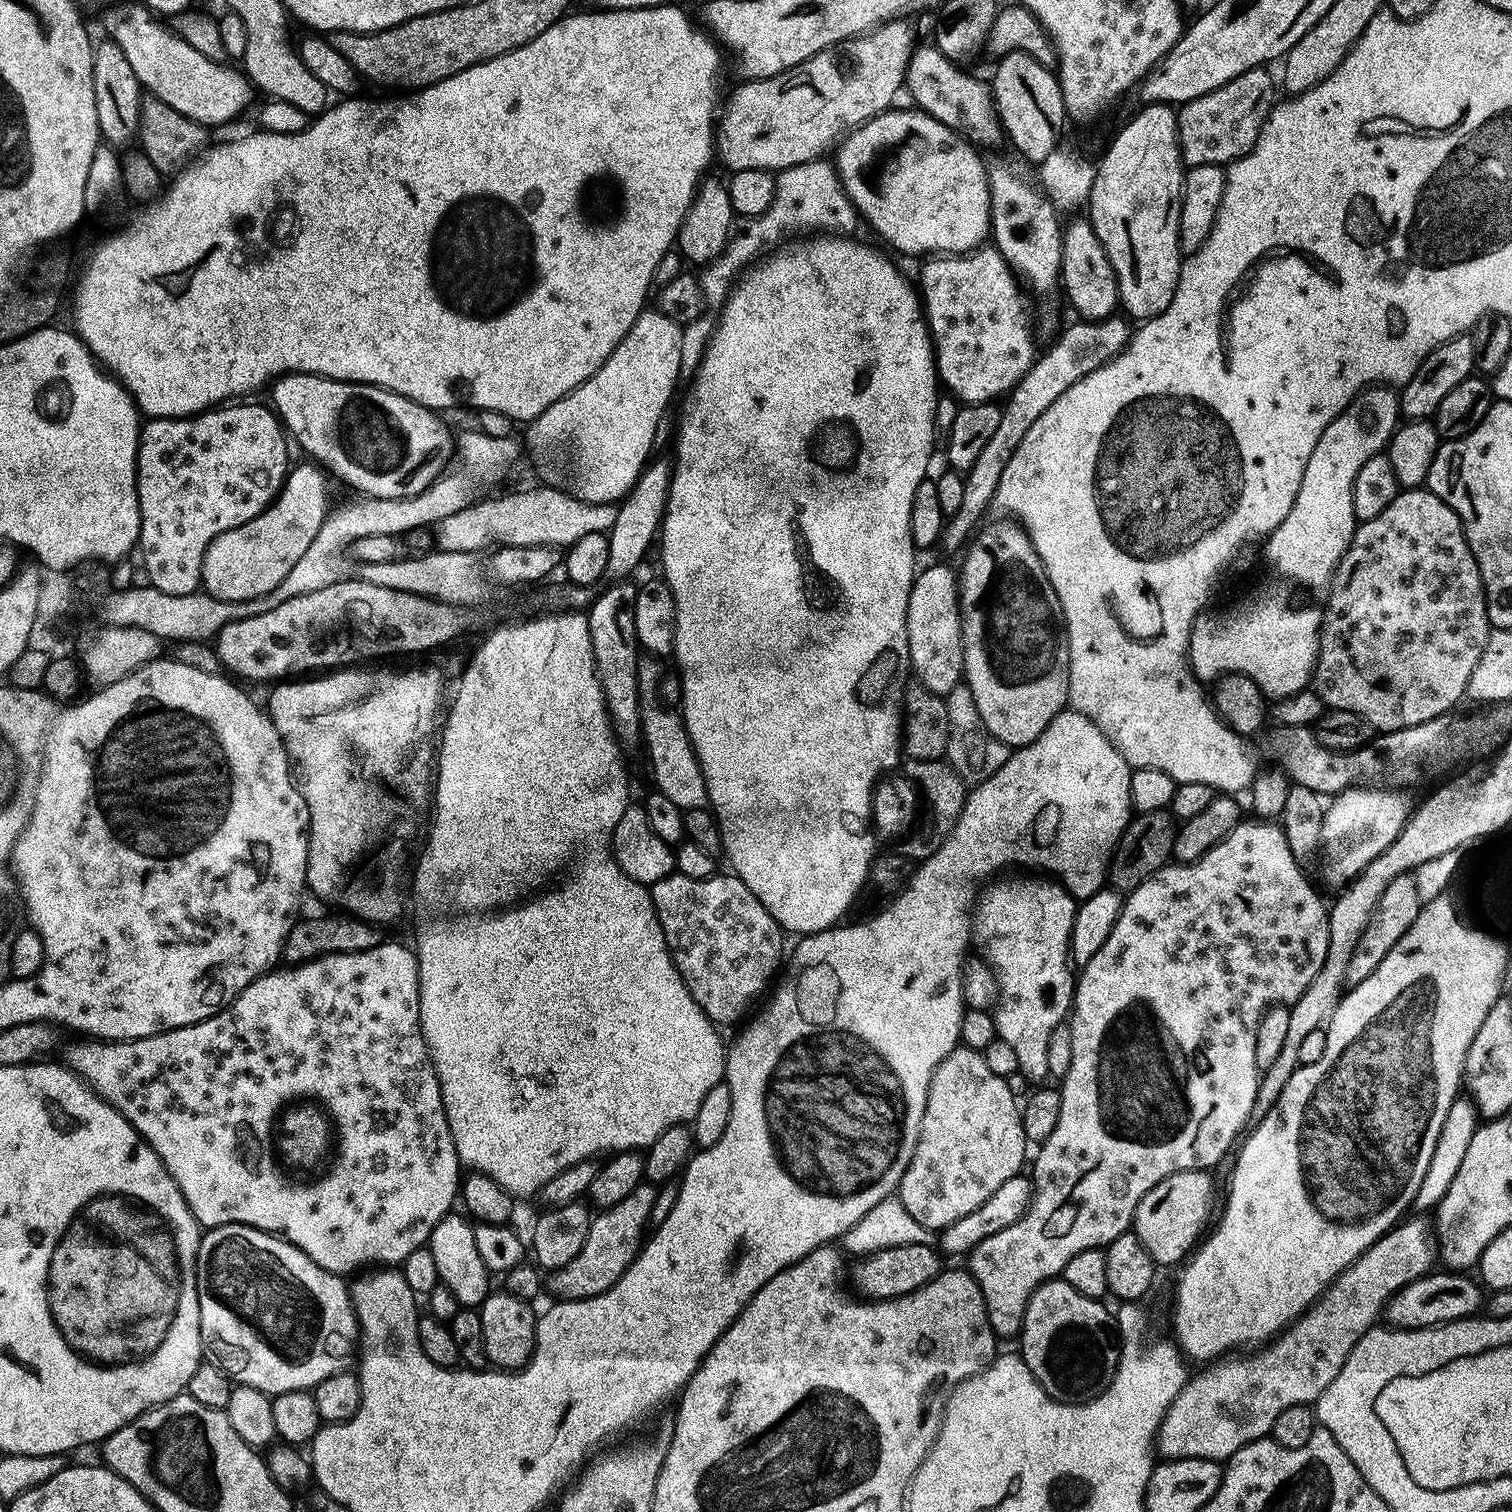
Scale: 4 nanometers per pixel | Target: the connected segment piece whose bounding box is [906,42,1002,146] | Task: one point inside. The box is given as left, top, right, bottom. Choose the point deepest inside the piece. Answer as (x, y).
(962, 102)

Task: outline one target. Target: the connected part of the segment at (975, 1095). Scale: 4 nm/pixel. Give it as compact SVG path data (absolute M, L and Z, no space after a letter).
M957 1046L936 1067L928 1084L916 1149L910 1166L900 1179L898 1195L902 1206L906 1206L912 1217L929 1230L943 1230L958 1222L958 1218L966 1218L970 1210L978 1210L978 1206L982 1206L982 1202L986 1202L1006 1178L1021 1175L1026 1149L1021 1111L1018 1097L1010 1090L1007 1079L992 1073L977 1049Z

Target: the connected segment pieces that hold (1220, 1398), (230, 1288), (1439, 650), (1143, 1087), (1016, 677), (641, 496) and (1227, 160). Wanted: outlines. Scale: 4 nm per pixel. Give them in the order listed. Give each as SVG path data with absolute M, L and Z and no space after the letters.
M1407 1220L1375 1240L1351 1266L1342 1269L1308 1311L1293 1320L1271 1342L1257 1347L1253 1356L1228 1354L1209 1363L1205 1372L1197 1376L1195 1373L1170 1402L1156 1433L1155 1451L1165 1460L1206 1458L1226 1462L1242 1446L1265 1439L1271 1433L1274 1418L1278 1418L1286 1406L1315 1405L1326 1386L1338 1378L1338 1370L1342 1370L1356 1343L1381 1319L1388 1299L1402 1290L1402 1286L1433 1271L1434 1236L1429 1221L1427 1224L1424 1220Z
M227 1224L226 1226L218 1226L217 1228L209 1228L207 1231L201 1235L200 1245L198 1246L198 1254L196 1255L196 1305L200 1311L200 1347L202 1349L203 1355L206 1357L207 1363L213 1364L218 1370L222 1370L227 1374L229 1380L235 1382L237 1385L253 1388L259 1392L265 1392L269 1396L277 1396L282 1393L296 1392L296 1391L307 1391L316 1386L318 1382L324 1381L330 1376L330 1374L340 1373L342 1371L347 1371L351 1364L348 1359L353 1359L356 1352L356 1347L359 1339L359 1321L356 1319L356 1313L352 1306L352 1297L349 1285L347 1281L341 1276L335 1276L332 1272L322 1270L318 1265L309 1258L308 1255L302 1253L297 1247L289 1243L283 1237L273 1236L271 1232L263 1232L257 1228L251 1228L245 1224Z
M1424 486L1401 490L1394 502L1390 502L1390 506L1386 506L1386 510L1378 514L1378 518L1359 521L1350 546L1342 554L1336 573L1332 576L1332 591L1328 594L1324 623L1320 626L1320 650L1314 673L1314 691L1321 696L1325 705L1338 712L1362 714L1362 718L1370 721L1373 729L1381 733L1418 726L1422 722L1430 722L1434 718L1451 713L1451 708L1460 699L1465 699L1470 674L1474 674L1474 666L1478 666L1478 658L1482 658L1482 650L1486 646L1490 631L1487 604L1484 601L1484 583L1476 558L1476 553L1470 550L1466 542L1464 527L1456 511L1446 506L1442 498L1438 498Z
M1263 818L1251 819L1241 819L1234 830L1230 830L1230 834L1222 838L1222 842L1206 850L1206 854L1196 860L1191 860L1188 864L1169 863L1156 871L1150 879L1143 880L1137 888L1131 889L1127 893L1124 907L1120 909L1120 917L1114 922L1106 942L1102 942L1102 950L1098 950L1098 954L1094 954L1094 958L1083 965L1081 972L1084 973L1081 976L1079 973L1075 981L1070 1013L1074 1058L1070 1062L1070 1070L1059 1085L1062 1110L1058 1110L1058 1122L1054 1130L1050 1130L1050 1138L1039 1145L1037 1152L1040 1153L1032 1164L1032 1200L1022 1218L1014 1222L1014 1226L1006 1226L1006 1230L990 1234L990 1238L978 1242L967 1257L967 1267L984 1295L988 1321L997 1337L1019 1337L1027 1303L1035 1288L1045 1280L1057 1279L1063 1273L1066 1262L1074 1258L1074 1254L1082 1254L1082 1250L1091 1248L1104 1248L1119 1235L1129 1231L1138 1202L1142 1202L1144 1195L1158 1182L1162 1182L1162 1178L1191 1168L1215 1169L1215 1164L1231 1148L1236 1135L1237 1138L1241 1135L1244 1122L1250 1114L1253 1115L1262 1075L1254 1058L1258 1026L1269 1008L1295 1004L1310 986L1310 982L1314 982L1318 970L1322 970L1328 949L1329 905L1326 900L1324 904L1323 898L1316 893L1315 886L1308 881L1309 873L1295 860L1281 825Z
M1015 519L996 520L993 524L985 523L975 533L974 539L967 545L963 553L964 565L958 568L958 581L960 585L960 617L962 618L962 634L964 635L964 680L973 692L974 702L977 703L978 712L982 721L996 738L1009 746L1023 746L1030 743L1034 738L1050 726L1050 722L1058 713L1065 711L1069 703L1068 686L1070 683L1070 665L1068 663L1068 625L1064 622L1062 602L1050 578L1042 558L1034 550L1032 539L1024 531L1023 527Z
M669 459L655 460L645 465L634 487L619 503L616 522L608 531L607 562L602 577L605 583L629 579L643 560L651 542L653 545L661 527L664 508L668 502L669 483L672 480L672 465Z
M1264 66L1251 68L1218 90L1179 105L1176 133L1180 143L1180 159L1188 168L1197 168L1203 164L1227 166L1254 147L1260 128L1277 99L1278 84L1272 81L1268 71Z

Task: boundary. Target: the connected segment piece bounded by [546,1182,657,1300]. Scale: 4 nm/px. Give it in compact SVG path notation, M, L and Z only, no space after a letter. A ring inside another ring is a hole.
M642 1182L617 1206L603 1209L591 1219L584 1246L577 1256L547 1277L546 1288L553 1292L553 1297L560 1300L588 1299L614 1287L640 1249L642 1228L647 1225L656 1191L651 1183Z

